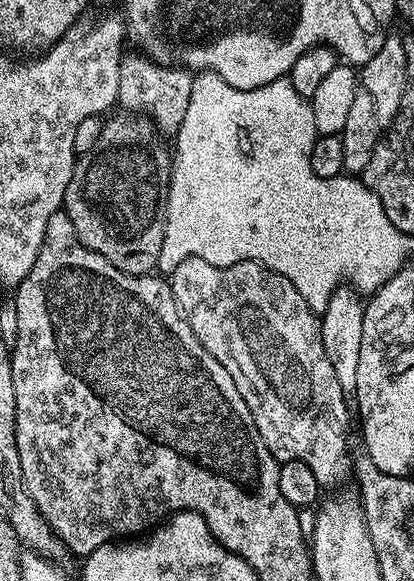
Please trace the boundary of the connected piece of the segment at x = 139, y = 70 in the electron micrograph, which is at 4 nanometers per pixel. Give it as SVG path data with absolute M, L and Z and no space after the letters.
M128 51L120 58L116 100L121 110L151 119L161 134L175 135L182 127L182 119L186 119L192 79L193 74L183 67L160 65L139 51Z

